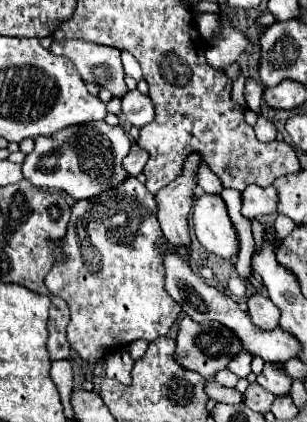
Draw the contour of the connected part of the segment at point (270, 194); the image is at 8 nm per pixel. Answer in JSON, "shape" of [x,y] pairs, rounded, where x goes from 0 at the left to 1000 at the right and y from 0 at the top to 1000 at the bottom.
{"shape":[[[808,438],[788,453],[788,509],[801,519],[840,519],[853,509],[893,505],[906,462],[893,457],[893,443],[840,443],[840,438]]]}

